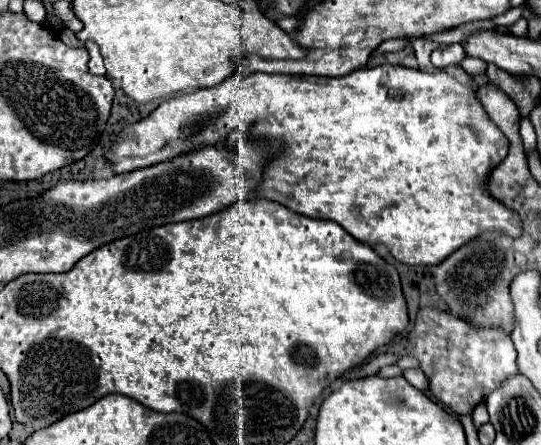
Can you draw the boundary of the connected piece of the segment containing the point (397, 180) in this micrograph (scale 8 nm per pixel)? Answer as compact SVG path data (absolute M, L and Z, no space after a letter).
M383 64L383 66L375 66L375 68L359 68L347 76L341 78L321 78L321 76L287 76L287 74L233 74L229 78L225 78L221 84L213 86L213 88L201 88L197 92L191 94L183 94L177 98L169 98L163 100L159 104L157 110L153 110L147 118L129 124L121 130L121 134L117 136L115 144L111 146L107 160L115 166L115 172L131 172L131 170L139 170L145 166L153 166L157 162L163 160L171 160L179 154L191 152L197 146L203 144L217 144L221 140L225 140L227 136L227 144L241 146L245 138L275 138L283 142L283 152L281 156L277 156L273 162L269 162L269 166L265 168L263 174L263 184L261 184L261 192L258 197L269 198L275 200L283 206L287 206L289 210L303 214L307 218L321 218L321 220L333 220L337 222L343 230L347 230L355 240L365 242L365 244L385 244L389 248L389 252L393 254L393 258L401 264L409 264L409 266L437 266L441 264L441 260L445 260L447 256L451 256L457 248L469 244L469 240L475 240L477 236L485 234L485 232L503 232L511 238L521 236L523 228L521 228L521 218L517 216L517 212L513 212L511 208L505 208L505 204L497 202L493 196L489 196L487 192L487 180L491 170L507 156L507 138L505 134L491 122L491 118L487 116L487 112L483 110L483 104L477 98L477 88L485 86L489 80L485 74L479 76L471 76L471 84L461 84L459 80L455 80L451 74L447 74L445 70L441 72L423 72L419 68L407 68L407 66L393 66L393 64Z

